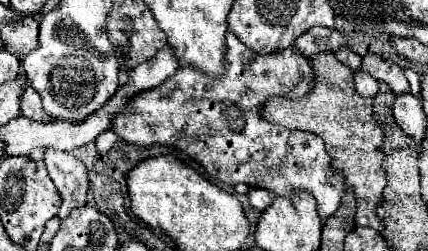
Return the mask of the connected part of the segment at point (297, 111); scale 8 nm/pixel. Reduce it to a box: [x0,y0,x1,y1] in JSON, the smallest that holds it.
[261,51,387,231]

